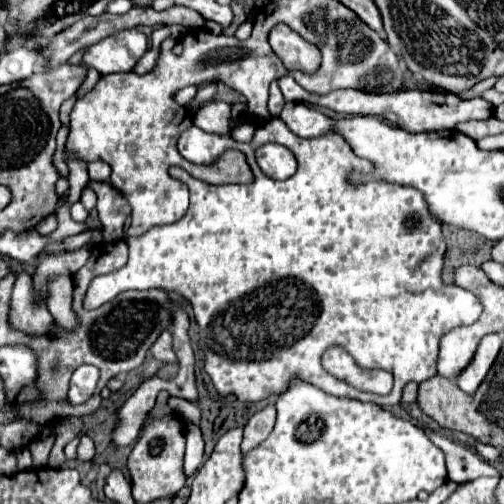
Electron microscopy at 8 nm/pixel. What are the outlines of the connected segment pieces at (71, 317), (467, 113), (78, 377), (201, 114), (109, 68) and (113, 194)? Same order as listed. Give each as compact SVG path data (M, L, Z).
M69 276L53 282L47 308L63 330L75 330L79 326L79 316L73 312L73 280Z
M291 76L279 78L279 88L285 100L297 100L313 106L323 106L339 114L349 116L381 116L391 124L407 130L407 132L431 132L431 130L453 130L457 122L465 120L485 120L489 112L493 114L493 106L483 98L461 100L457 94L445 94L437 90L397 90L393 94L369 94L361 90L333 90L329 94L311 94L303 90Z
M82 365L72 374L68 401L77 405L87 401L94 393L99 379L99 370L92 365Z
M211 100L211 102L203 104L193 114L193 122L205 132L217 132L217 134L229 134L231 128L233 128L229 104L227 102L217 102L217 100Z
M121 30L93 46L87 48L83 62L89 68L95 68L101 76L113 72L131 72L137 60L147 50L147 36L133 30Z
M93 182L91 186L97 194L97 212L103 224L103 240L105 242L121 240L125 220L131 214L129 202L117 188L113 188L111 182Z

